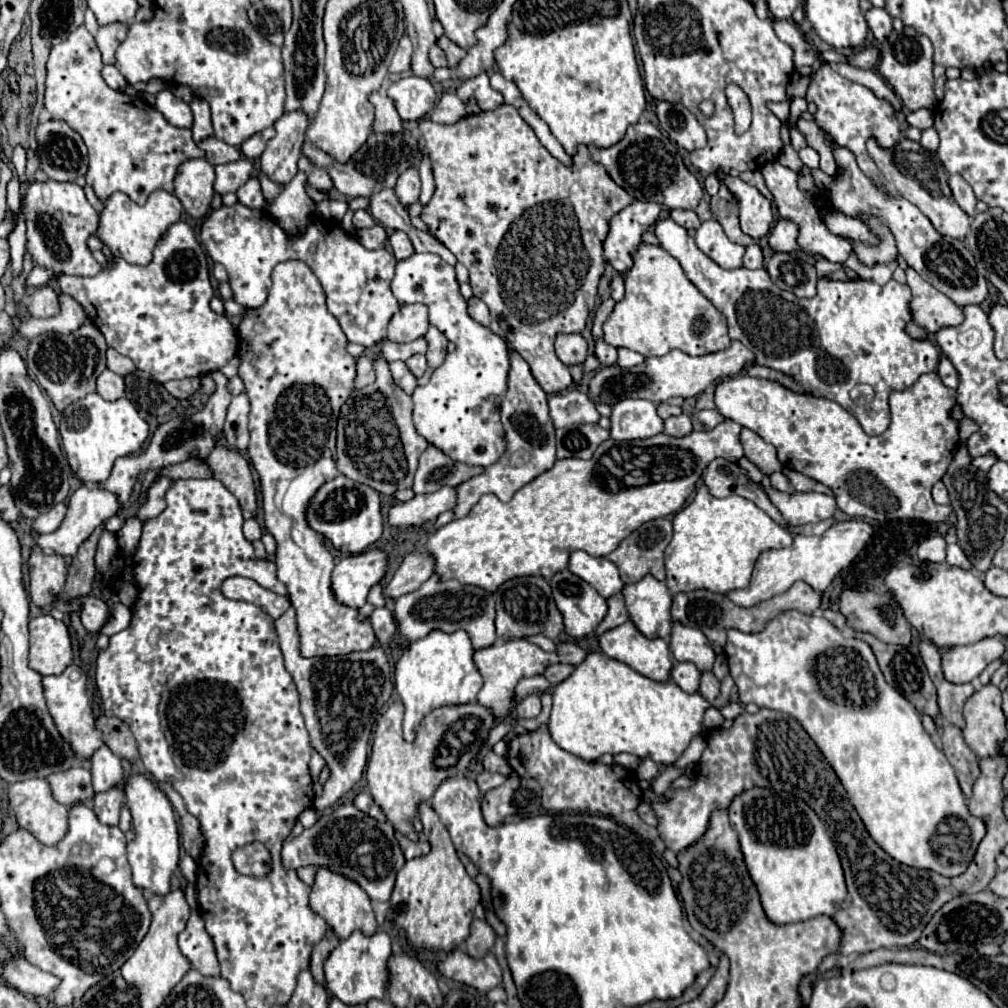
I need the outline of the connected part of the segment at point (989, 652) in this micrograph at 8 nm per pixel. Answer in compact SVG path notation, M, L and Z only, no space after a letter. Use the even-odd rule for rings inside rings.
M986 637L970 645L952 647L942 653L944 677L950 683L970 683L992 661L1004 655L1004 643L998 637Z

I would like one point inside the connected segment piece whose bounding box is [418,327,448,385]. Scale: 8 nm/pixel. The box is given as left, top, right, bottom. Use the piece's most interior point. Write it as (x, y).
(436, 341)

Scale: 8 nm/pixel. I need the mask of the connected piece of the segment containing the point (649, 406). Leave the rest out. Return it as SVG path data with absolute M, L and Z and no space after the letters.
M624 399L612 407L612 427L610 427L610 437L616 441L632 441L632 439L648 439L658 433L662 433L664 425L660 415L656 413L656 403L646 401L646 399Z

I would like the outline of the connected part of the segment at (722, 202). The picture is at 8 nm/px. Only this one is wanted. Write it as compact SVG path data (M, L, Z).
M714 171L714 175L716 175L718 181L720 181L720 191L718 191L718 195L714 195L712 201L710 201L714 219L724 227L724 231L726 231L726 235L730 237L732 243L738 243L738 245L744 245L744 247L758 243L758 239L752 239L750 235L742 233L742 229L740 229L740 225L738 225L738 203L736 203L736 199L734 199L734 195L728 191L728 187L724 185L726 173L724 173L724 171Z

